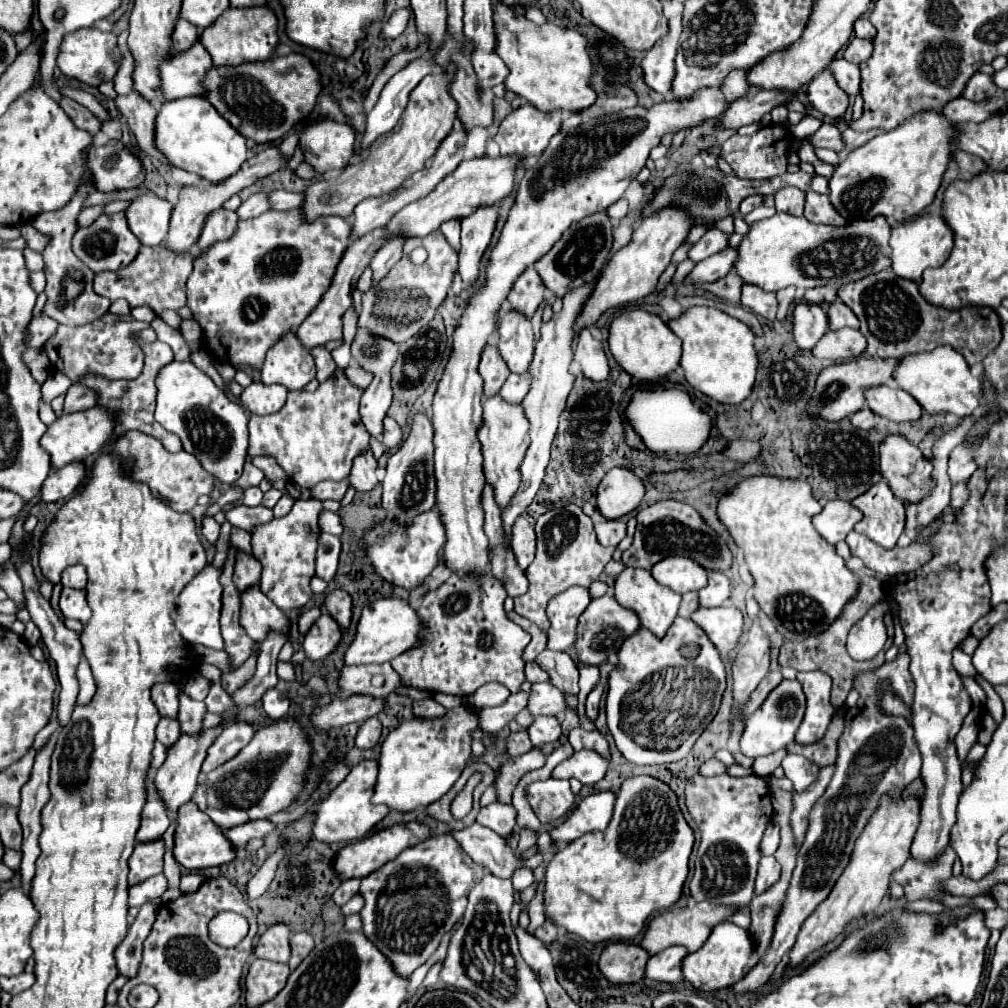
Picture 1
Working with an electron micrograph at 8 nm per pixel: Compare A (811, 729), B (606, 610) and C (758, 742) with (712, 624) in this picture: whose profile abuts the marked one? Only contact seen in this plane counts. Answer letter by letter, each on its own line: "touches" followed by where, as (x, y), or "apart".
A: apart
B: apart
C: apart

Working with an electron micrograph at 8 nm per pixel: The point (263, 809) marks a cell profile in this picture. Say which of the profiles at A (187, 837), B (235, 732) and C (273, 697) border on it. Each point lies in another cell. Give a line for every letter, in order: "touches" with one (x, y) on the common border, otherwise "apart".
A: touches (207, 815)
B: touches (230, 758)
C: touches (280, 718)

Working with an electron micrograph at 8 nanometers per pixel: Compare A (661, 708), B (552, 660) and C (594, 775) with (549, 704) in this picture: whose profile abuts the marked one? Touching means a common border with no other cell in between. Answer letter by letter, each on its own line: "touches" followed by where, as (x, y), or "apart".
A: apart
B: touches (557, 688)
C: apart

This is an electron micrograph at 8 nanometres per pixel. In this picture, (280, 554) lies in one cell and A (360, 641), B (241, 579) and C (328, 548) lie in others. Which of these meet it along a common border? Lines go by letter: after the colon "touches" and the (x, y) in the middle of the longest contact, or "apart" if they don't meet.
A: apart
B: touches (261, 566)
C: touches (315, 553)

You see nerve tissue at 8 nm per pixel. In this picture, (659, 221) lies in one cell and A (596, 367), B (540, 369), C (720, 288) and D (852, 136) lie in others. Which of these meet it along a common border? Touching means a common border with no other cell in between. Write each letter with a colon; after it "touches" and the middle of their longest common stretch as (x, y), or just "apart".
A: touches (579, 333)
B: touches (577, 314)
C: apart
D: apart

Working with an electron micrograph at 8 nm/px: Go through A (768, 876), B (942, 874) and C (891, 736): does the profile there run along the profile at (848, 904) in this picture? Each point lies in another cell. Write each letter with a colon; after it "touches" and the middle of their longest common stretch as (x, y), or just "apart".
A: apart
B: touches (899, 869)
C: touches (840, 874)

